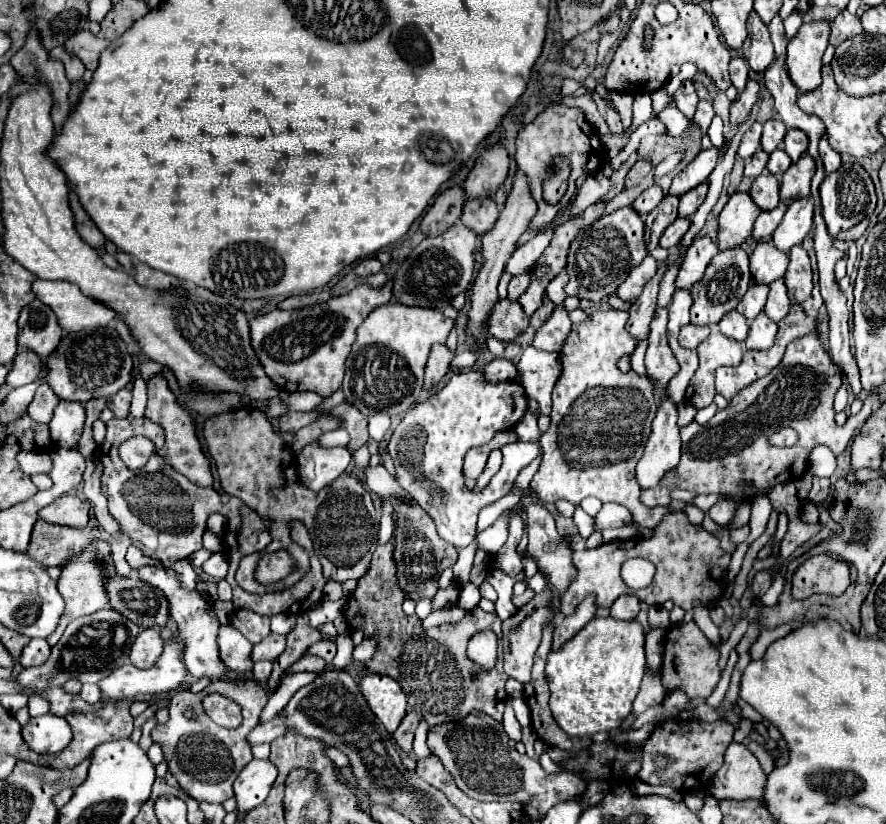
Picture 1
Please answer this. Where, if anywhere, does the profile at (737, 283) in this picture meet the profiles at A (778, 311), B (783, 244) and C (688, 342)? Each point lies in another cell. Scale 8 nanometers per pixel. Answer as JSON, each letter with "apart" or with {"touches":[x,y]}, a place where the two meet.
{"A":"apart","B":"apart","C":{"touches":[701,325]}}

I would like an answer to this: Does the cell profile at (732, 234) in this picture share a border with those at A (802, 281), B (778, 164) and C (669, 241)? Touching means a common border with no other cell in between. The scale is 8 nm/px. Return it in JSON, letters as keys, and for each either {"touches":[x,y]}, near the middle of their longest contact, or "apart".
{"A":"apart","B":"apart","C":"apart"}

